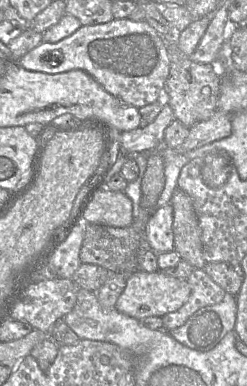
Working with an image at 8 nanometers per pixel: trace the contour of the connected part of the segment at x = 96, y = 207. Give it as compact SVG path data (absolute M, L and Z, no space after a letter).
M103 187L93 195L83 213L83 218L94 224L131 226L134 221L133 203L125 192Z

